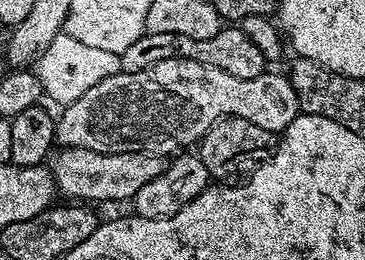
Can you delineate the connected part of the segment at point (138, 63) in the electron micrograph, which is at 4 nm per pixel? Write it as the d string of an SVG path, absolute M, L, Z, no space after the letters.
M225 25L215 37L200 39L199 37L183 37L183 33L145 33L139 41L133 42L121 56L121 69L127 73L143 73L143 69L151 69L159 61L168 59L190 59L203 65L211 65L215 69L223 69L231 73L231 77L254 79L266 74L267 62L262 50L251 41L240 26Z

